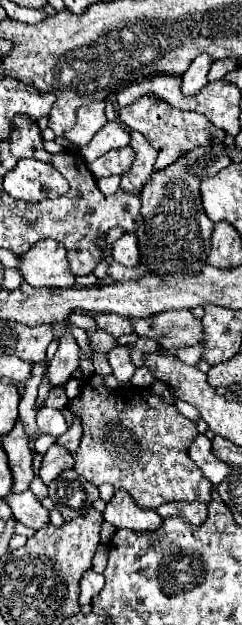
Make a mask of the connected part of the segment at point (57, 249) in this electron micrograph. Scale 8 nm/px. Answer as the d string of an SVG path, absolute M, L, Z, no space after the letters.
M41 240L27 254L19 258L19 274L23 280L33 286L57 286L71 288L75 286L75 276L69 270L67 250L57 240Z

